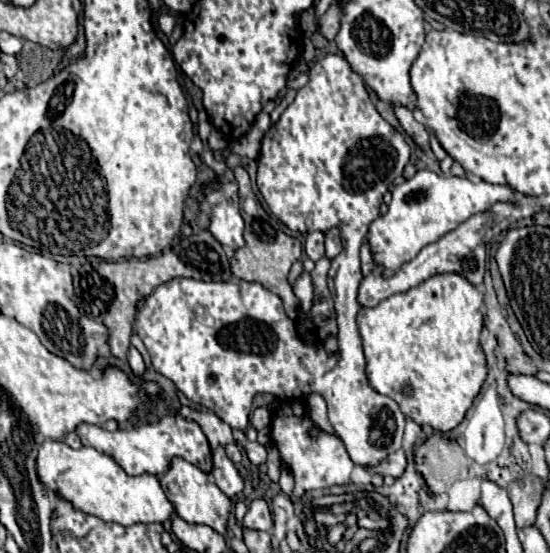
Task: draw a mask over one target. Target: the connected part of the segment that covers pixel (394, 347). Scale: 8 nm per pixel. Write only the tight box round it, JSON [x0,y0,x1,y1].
[357,275,487,433]

